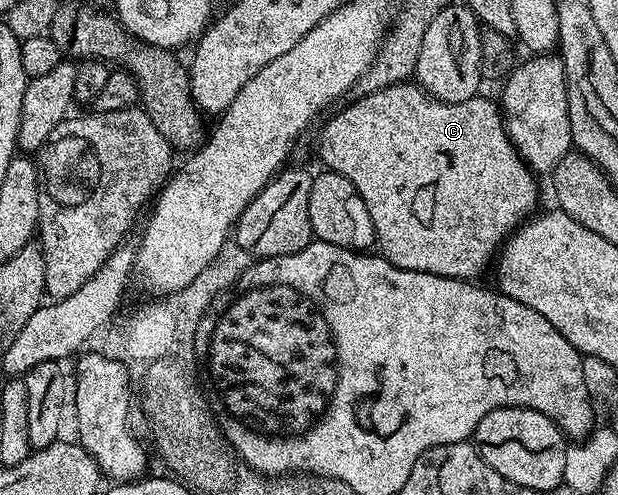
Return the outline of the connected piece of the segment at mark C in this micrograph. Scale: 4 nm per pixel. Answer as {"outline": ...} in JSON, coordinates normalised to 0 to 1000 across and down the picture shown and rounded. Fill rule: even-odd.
{"outline":[[[672,164],[646,166],[604,190],[583,190],[578,206],[565,214],[552,212],[544,232],[518,263],[518,319],[529,341],[540,352],[560,356],[579,380],[586,404],[592,412],[592,428],[599,428],[602,471],[607,487],[615,489],[613,511],[652,545],[681,545],[684,554],[707,554],[717,562],[769,564],[790,537],[790,527],[804,519],[819,483],[837,457],[843,455],[869,422],[867,360],[853,327],[822,281],[822,265],[816,259],[812,222],[801,204],[772,194],[752,206],[709,206],[691,182]]]}

